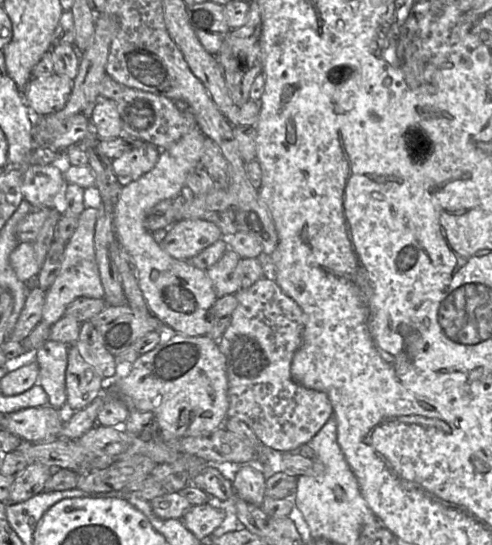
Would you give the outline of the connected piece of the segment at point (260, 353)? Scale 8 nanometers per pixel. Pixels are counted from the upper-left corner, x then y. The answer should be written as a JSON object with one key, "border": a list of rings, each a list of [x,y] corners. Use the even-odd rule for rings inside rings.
{"border":[[[264,276],[250,287],[241,288],[234,295],[237,307],[230,325],[218,341],[219,349],[226,359],[229,399],[227,417],[245,422],[266,447],[280,452],[293,451],[307,444],[333,414],[331,402],[325,393],[305,388],[294,383],[291,378],[292,358],[302,343],[303,312],[272,277]]]}

